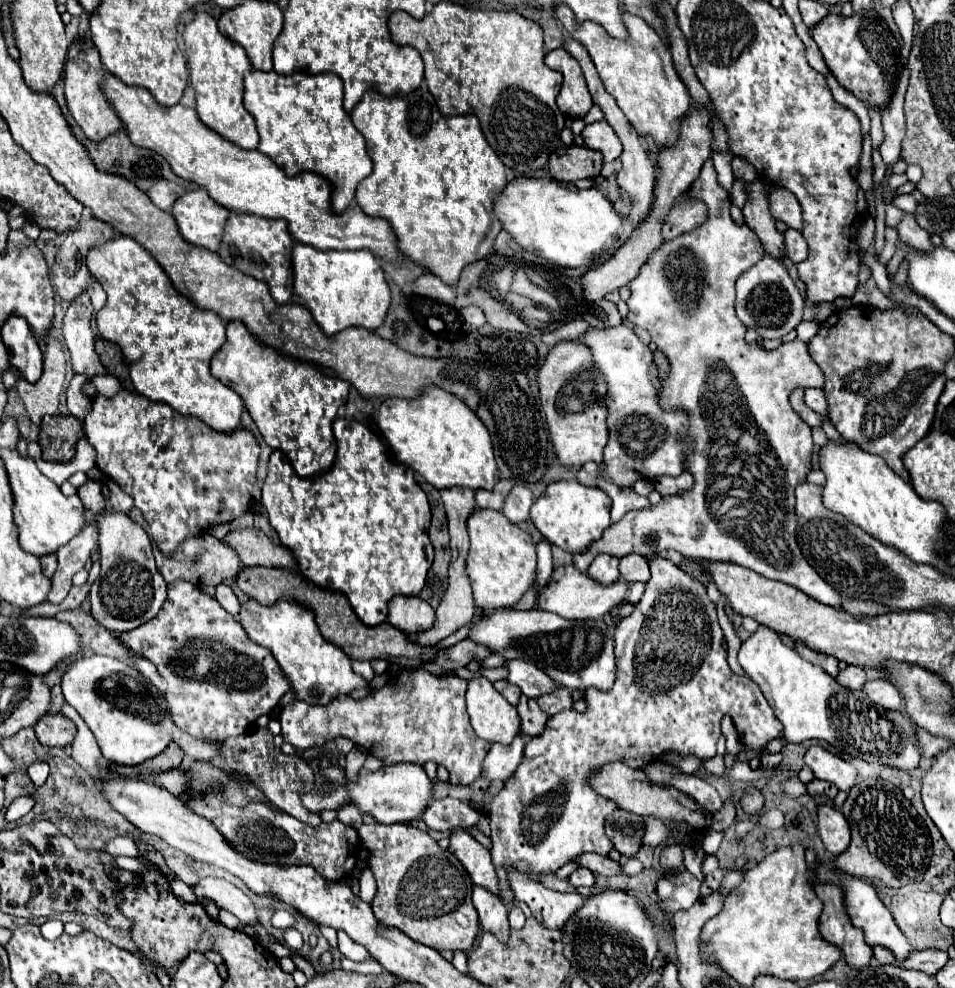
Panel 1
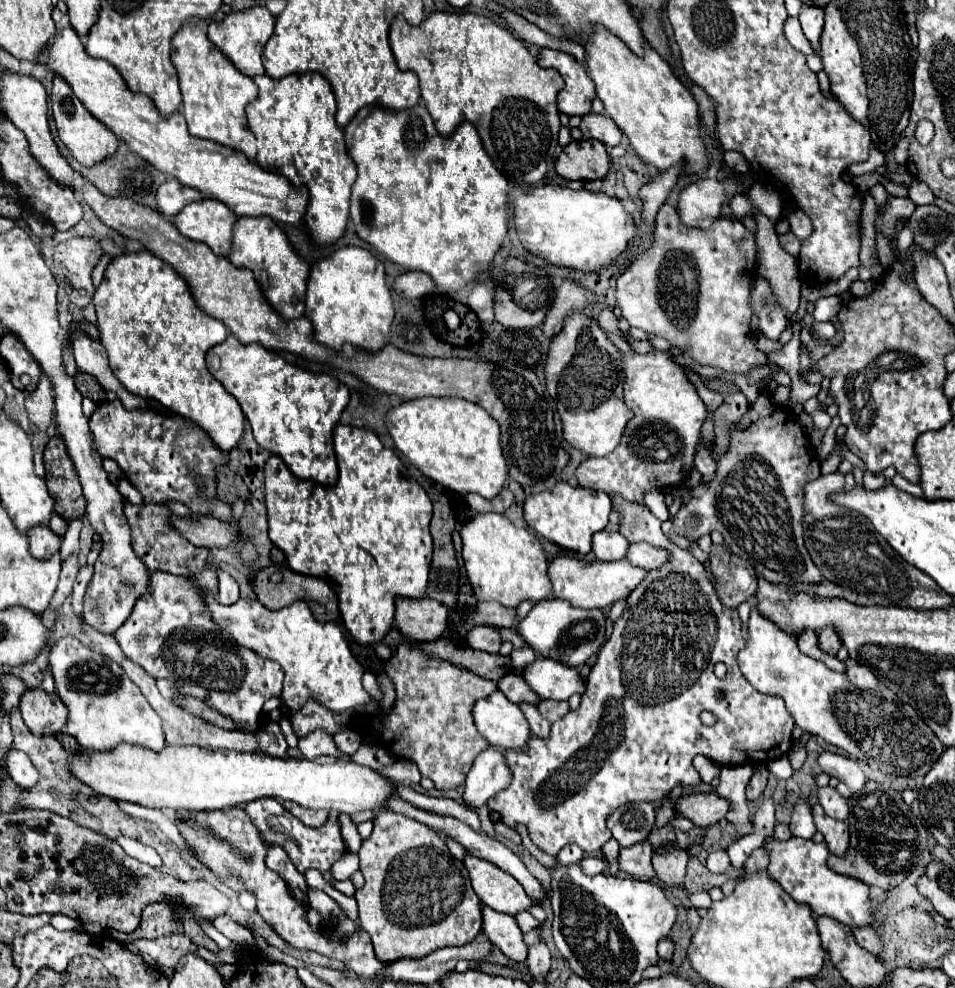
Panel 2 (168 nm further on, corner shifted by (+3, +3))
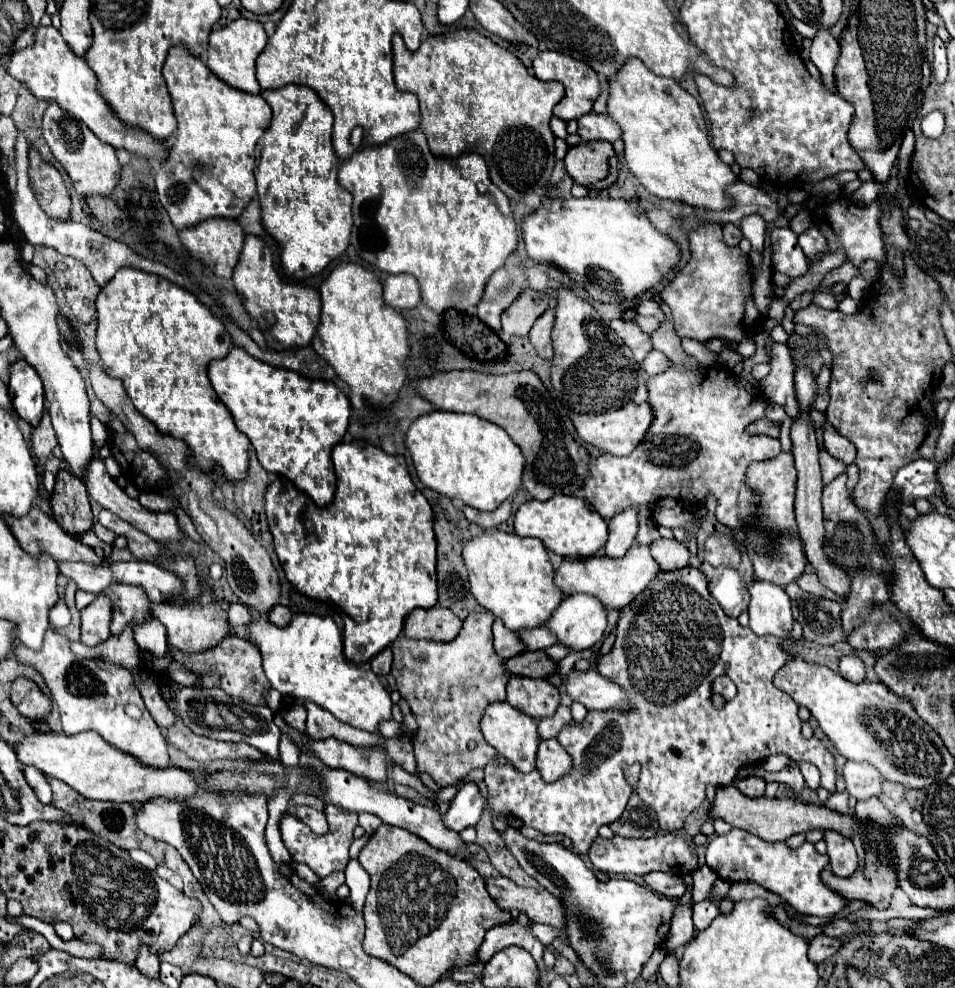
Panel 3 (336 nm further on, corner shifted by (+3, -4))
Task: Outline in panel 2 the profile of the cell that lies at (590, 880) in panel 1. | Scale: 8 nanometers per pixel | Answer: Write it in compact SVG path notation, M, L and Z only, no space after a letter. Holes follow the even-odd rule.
M584 857L584 859L580 861L580 867L582 867L582 871L584 871L588 877L592 877L592 875L602 873L606 865L604 865L602 859L596 859L596 857Z

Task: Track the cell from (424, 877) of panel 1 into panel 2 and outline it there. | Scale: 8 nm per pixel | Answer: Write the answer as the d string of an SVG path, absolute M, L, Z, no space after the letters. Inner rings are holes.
M382 811L374 817L374 831L366 841L362 841L358 855L360 871L366 879L364 887L354 895L358 901L360 927L370 935L374 953L382 963L404 957L424 957L440 947L466 945L476 939L482 929L482 903L470 885L462 861L450 855L444 839L434 829L404 817L402 813Z

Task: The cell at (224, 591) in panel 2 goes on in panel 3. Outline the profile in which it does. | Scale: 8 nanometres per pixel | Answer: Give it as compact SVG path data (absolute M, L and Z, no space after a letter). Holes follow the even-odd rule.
M230 604L228 620L236 628L236 636L242 640L250 640L248 636L248 624L252 622L252 614L244 604Z

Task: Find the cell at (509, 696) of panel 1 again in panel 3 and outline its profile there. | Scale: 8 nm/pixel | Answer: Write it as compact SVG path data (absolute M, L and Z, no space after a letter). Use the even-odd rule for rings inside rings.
M510 676L506 684L506 694L508 704L536 720L552 716L560 706L560 690L546 678Z

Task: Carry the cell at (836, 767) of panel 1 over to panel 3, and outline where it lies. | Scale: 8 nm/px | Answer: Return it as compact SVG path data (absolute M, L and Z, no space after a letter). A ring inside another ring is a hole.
M846 762L842 776L846 780L850 796L856 800L868 800L870 796L882 794L884 776L868 762Z

